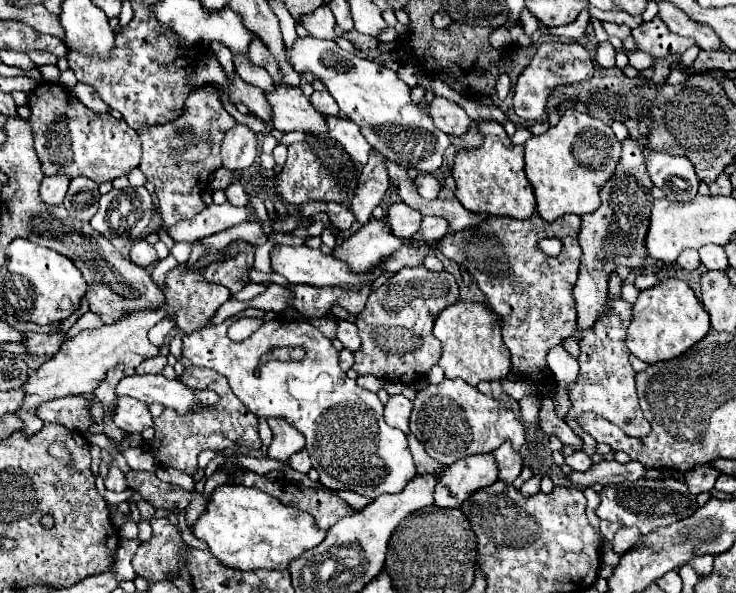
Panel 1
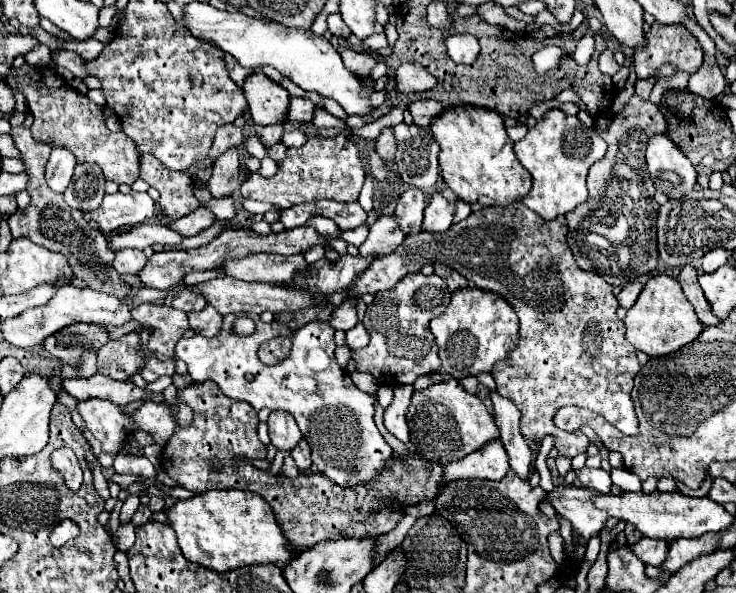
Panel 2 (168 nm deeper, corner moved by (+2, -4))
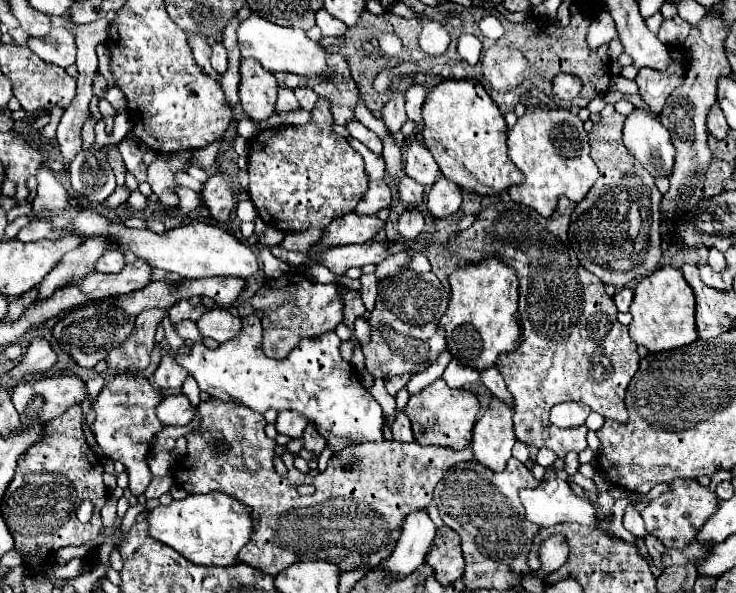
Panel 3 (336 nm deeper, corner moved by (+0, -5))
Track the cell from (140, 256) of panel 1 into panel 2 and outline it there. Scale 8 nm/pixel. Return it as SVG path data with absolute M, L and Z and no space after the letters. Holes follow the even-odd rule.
M124 248L120 252L116 252L116 258L112 262L112 266L120 272L120 274L138 274L140 268L144 268L144 264L148 262L146 254L142 250L136 248Z

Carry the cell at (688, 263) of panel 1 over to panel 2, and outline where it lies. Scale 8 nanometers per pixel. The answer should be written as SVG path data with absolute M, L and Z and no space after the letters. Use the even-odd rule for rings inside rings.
M686 264L686 266L682 268L680 276L678 276L678 282L680 282L680 286L682 286L686 298L692 302L692 306L694 306L694 310L696 310L700 322L702 322L704 326L714 326L714 324L718 324L718 320L716 320L716 316L710 312L710 306L708 306L708 302L706 302L706 298L704 298L704 294L702 294L702 288L700 288L696 276L698 276L696 268L694 268L692 264Z

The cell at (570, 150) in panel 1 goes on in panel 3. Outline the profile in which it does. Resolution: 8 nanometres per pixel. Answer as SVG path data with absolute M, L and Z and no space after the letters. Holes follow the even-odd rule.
M534 107L534 111L524 113L522 117L518 117L516 125L512 129L508 129L508 157L512 159L512 163L524 173L524 183L514 185L508 189L508 195L518 201L524 203L532 209L536 209L542 217L550 217L558 205L558 197L566 195L572 201L582 201L584 195L590 191L590 187L596 183L598 179L598 167L594 165L594 161L590 159L590 145L588 145L588 133L584 131L584 123L572 115L568 109L556 109L556 107Z

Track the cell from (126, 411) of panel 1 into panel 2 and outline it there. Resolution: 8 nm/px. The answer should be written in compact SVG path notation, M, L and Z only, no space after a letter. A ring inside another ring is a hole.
M144 402L134 412L130 412L130 418L138 430L148 432L158 446L164 446L174 432L174 420L170 416L168 404Z

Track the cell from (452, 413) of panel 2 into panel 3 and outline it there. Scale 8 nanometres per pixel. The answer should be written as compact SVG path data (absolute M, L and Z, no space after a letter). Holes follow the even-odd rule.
M438 379L426 389L422 389L422 393L410 395L410 401L404 407L404 413L412 421L414 439L420 445L440 445L440 447L464 449L466 445L470 445L472 427L476 423L478 409L480 405L474 393L466 389L450 389L444 379Z

